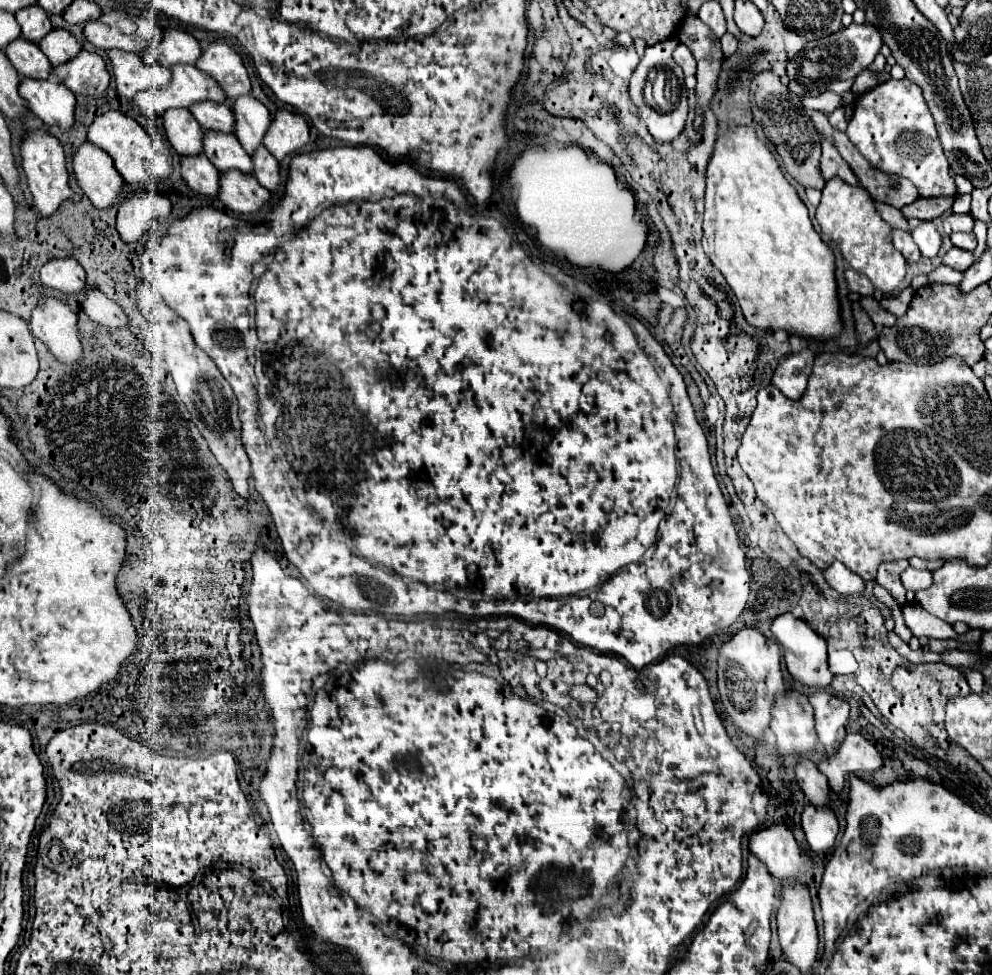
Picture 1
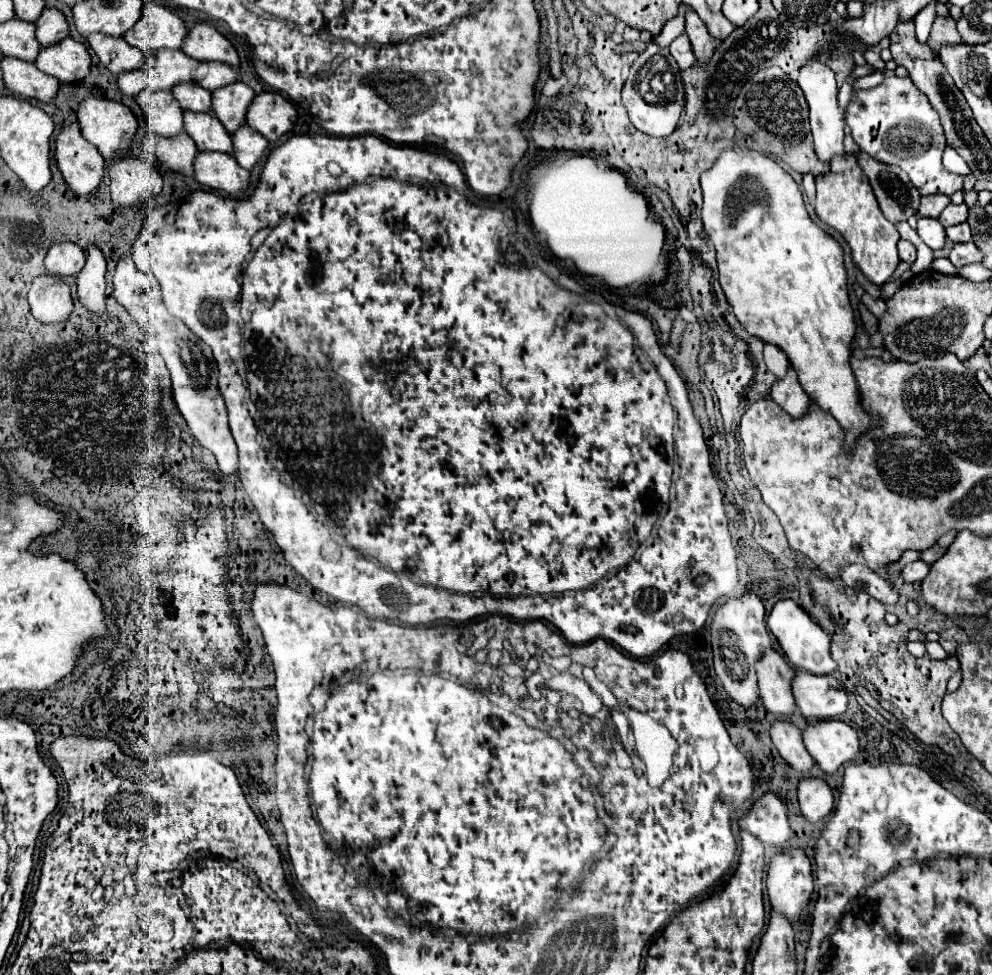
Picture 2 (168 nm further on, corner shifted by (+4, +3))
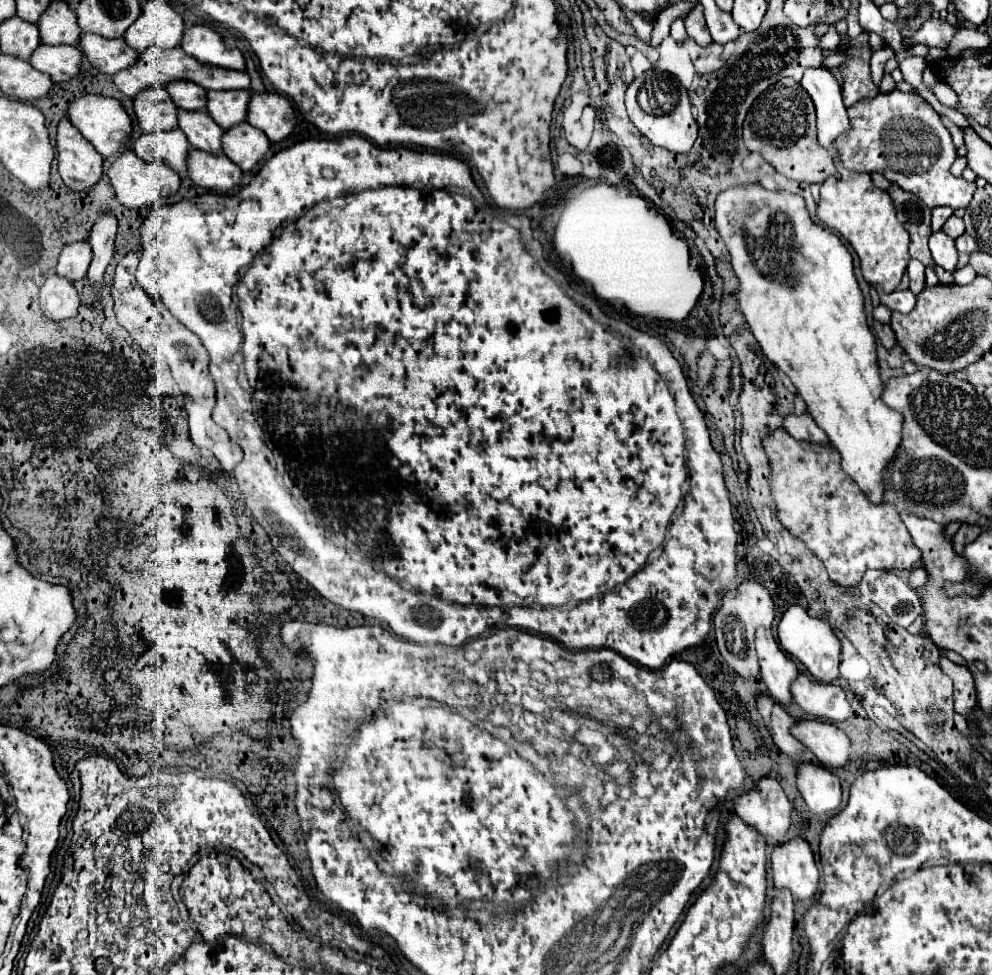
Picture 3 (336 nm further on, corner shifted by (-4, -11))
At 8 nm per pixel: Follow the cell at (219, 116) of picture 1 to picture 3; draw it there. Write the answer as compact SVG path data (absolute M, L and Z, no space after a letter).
M171 82L171 86L167 86L167 92L171 94L173 102L183 110L199 112L207 108L207 92L193 82Z

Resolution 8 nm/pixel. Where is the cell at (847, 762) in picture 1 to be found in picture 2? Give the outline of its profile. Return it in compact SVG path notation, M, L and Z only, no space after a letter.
M819 720L807 724L803 728L803 740L813 760L827 774L837 772L841 764L859 754L857 732L841 720Z

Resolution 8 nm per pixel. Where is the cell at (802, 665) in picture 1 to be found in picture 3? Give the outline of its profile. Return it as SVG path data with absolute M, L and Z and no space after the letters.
M791 606L777 628L779 634L779 644L781 648L795 660L799 660L807 672L817 680L817 682L835 682L839 678L839 638L833 634L831 626L819 618L811 618L801 606Z

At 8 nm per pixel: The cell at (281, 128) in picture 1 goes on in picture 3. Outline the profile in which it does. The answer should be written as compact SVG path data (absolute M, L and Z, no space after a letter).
M277 92L255 94L247 110L247 122L263 130L269 142L285 140L297 124L289 100Z

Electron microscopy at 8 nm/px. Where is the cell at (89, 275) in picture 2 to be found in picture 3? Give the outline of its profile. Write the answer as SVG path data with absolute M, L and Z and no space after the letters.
M103 214L95 228L91 230L89 244L93 248L93 262L89 266L87 278L91 286L103 286L103 276L105 270L113 258L113 240L115 240L115 230L117 230L117 220L111 214Z

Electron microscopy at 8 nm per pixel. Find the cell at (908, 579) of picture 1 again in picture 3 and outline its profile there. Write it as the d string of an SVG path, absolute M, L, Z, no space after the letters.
M915 568L915 570L911 570L911 576L909 576L909 584L911 584L911 588L921 588L921 586L925 586L925 582L927 582L927 572L923 570L923 568Z

